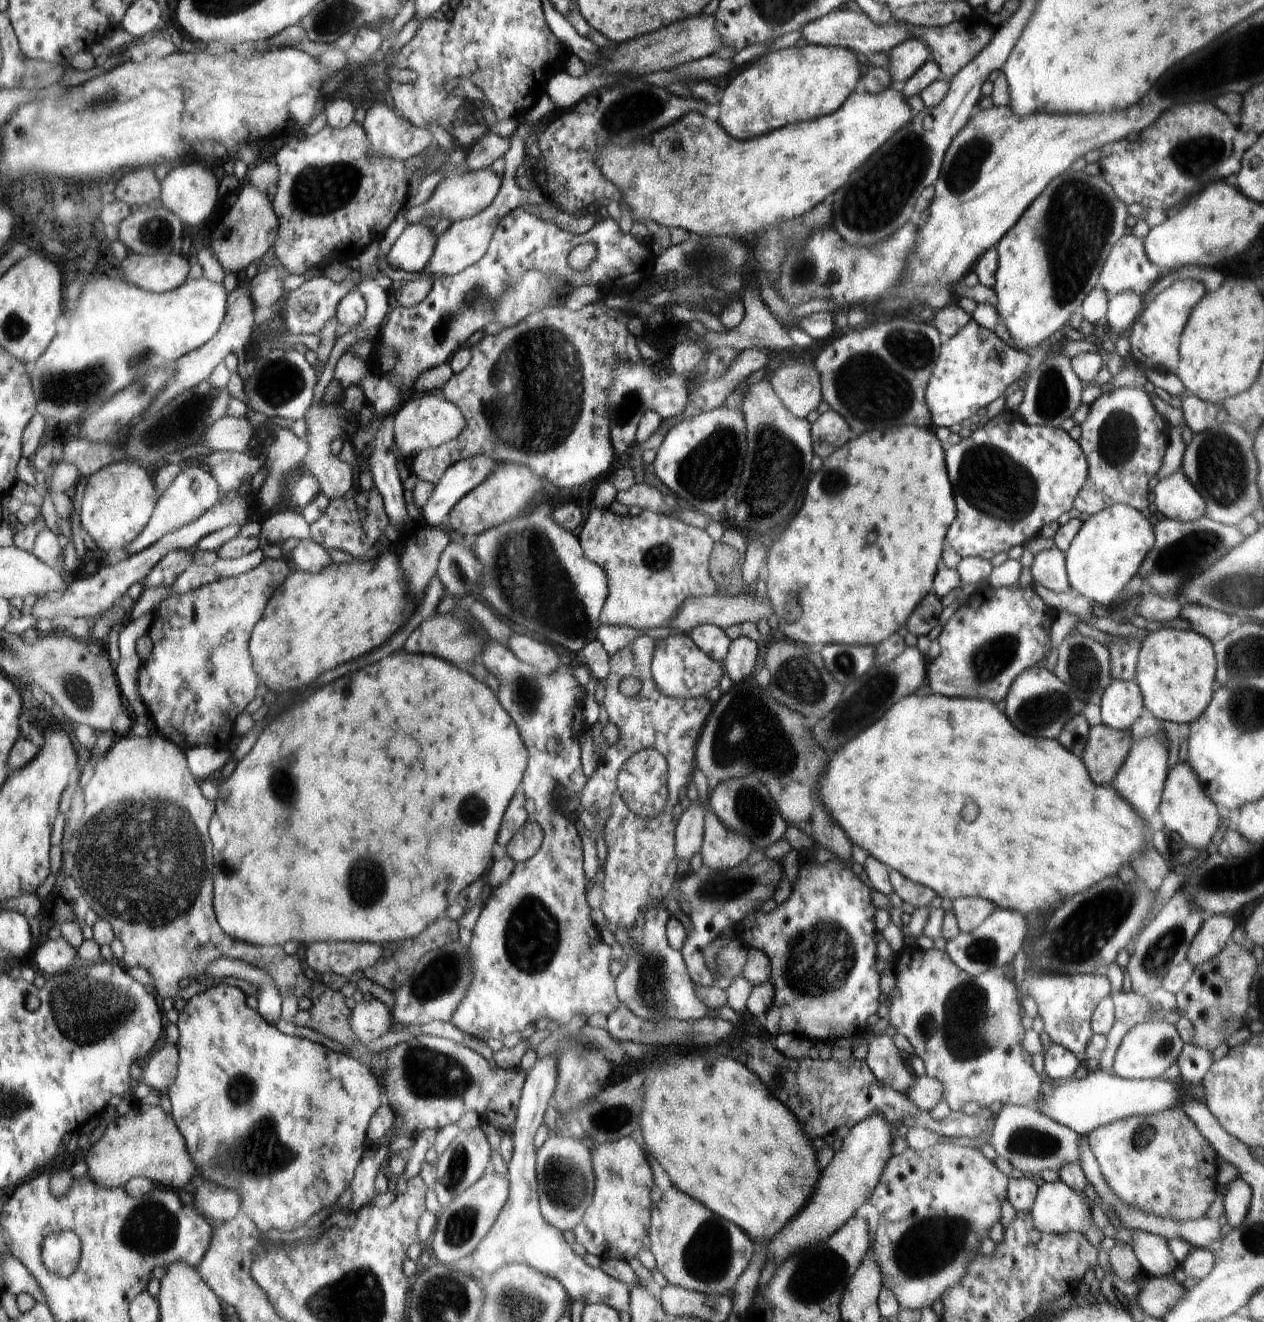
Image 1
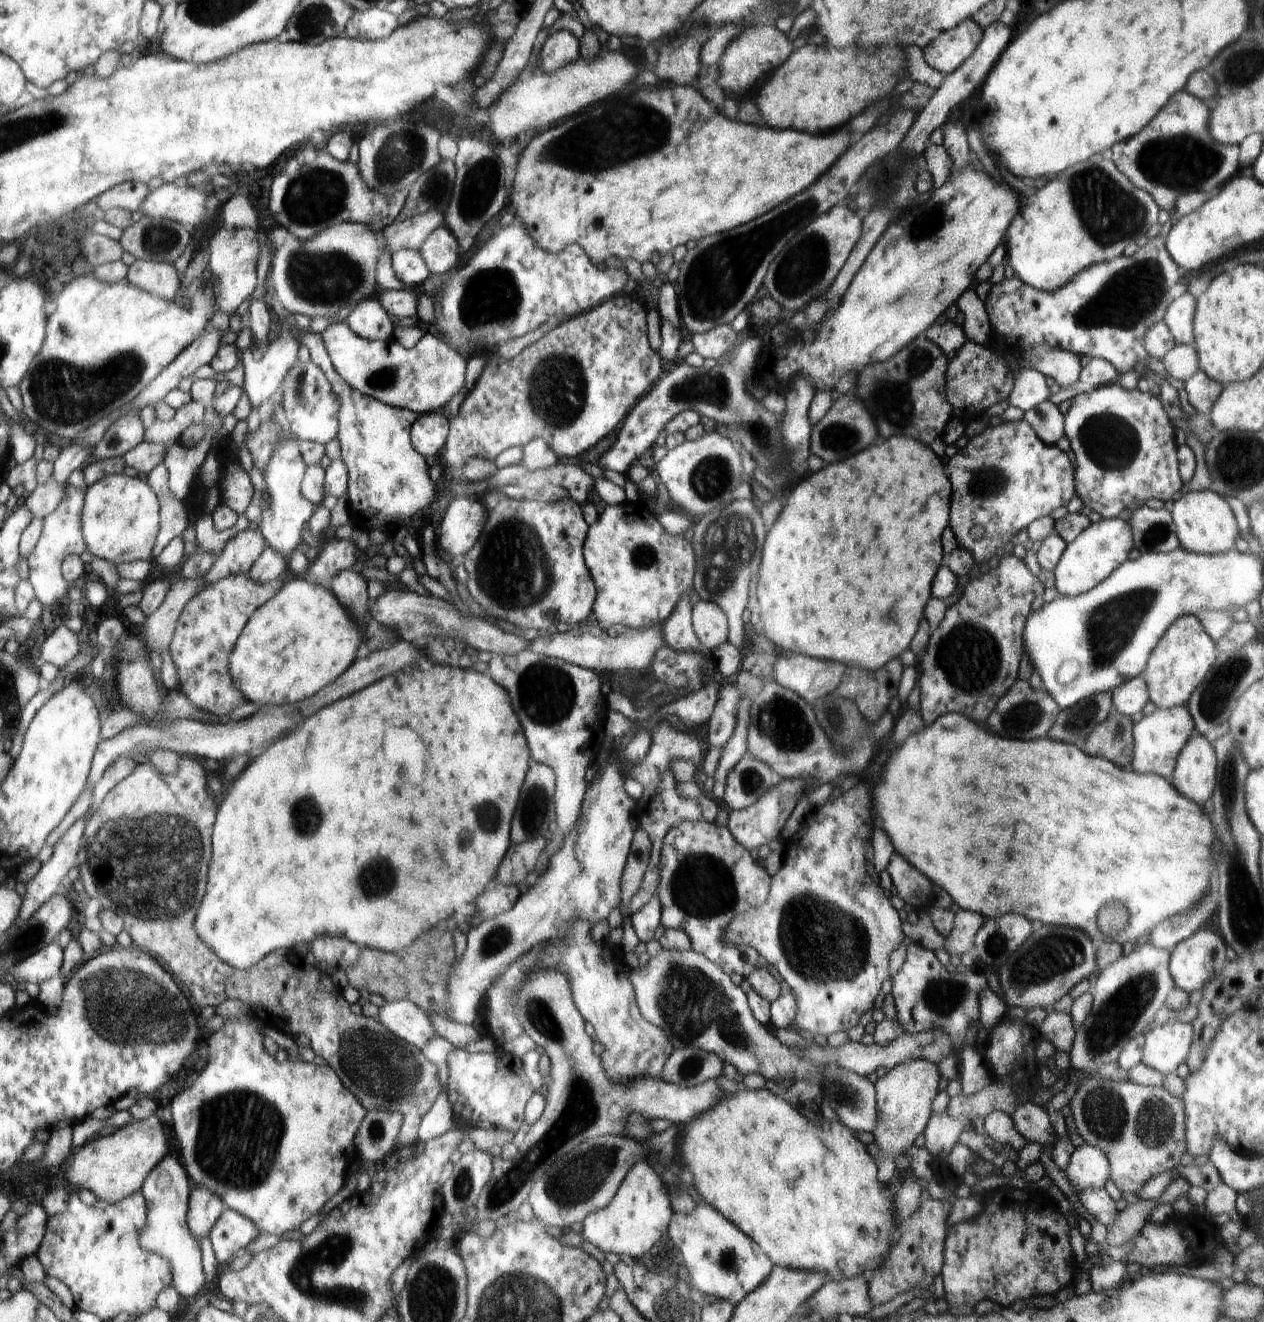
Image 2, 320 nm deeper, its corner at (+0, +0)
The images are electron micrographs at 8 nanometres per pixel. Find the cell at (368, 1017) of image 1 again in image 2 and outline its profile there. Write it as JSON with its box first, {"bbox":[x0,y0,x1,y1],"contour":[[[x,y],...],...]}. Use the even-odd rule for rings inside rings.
{"bbox":[379,1000,438,1050],"contour":[[[409,1000],[386,1001],[379,1009],[380,1022],[386,1028],[421,1050],[438,1036],[429,1014]]]}

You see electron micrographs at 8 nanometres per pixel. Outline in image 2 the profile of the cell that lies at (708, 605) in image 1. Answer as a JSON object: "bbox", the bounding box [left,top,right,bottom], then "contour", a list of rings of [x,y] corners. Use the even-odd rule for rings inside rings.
{"bbox":[529,620,663,670],"contour":[[[590,620],[581,626],[572,627],[565,632],[557,631],[546,639],[536,638],[529,648],[538,654],[565,660],[590,670],[624,670],[624,668],[646,668],[650,666],[656,649],[663,644],[662,628],[627,630],[621,635],[610,637],[598,624]]]}

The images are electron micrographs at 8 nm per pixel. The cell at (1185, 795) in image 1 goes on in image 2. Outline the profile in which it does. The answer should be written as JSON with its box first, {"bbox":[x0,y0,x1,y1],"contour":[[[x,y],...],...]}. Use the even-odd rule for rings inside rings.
{"bbox":[1172,735,1216,805],"contour":[[[1202,735],[1190,737],[1176,759],[1172,786],[1197,805],[1211,798],[1216,786],[1215,748]]]}

